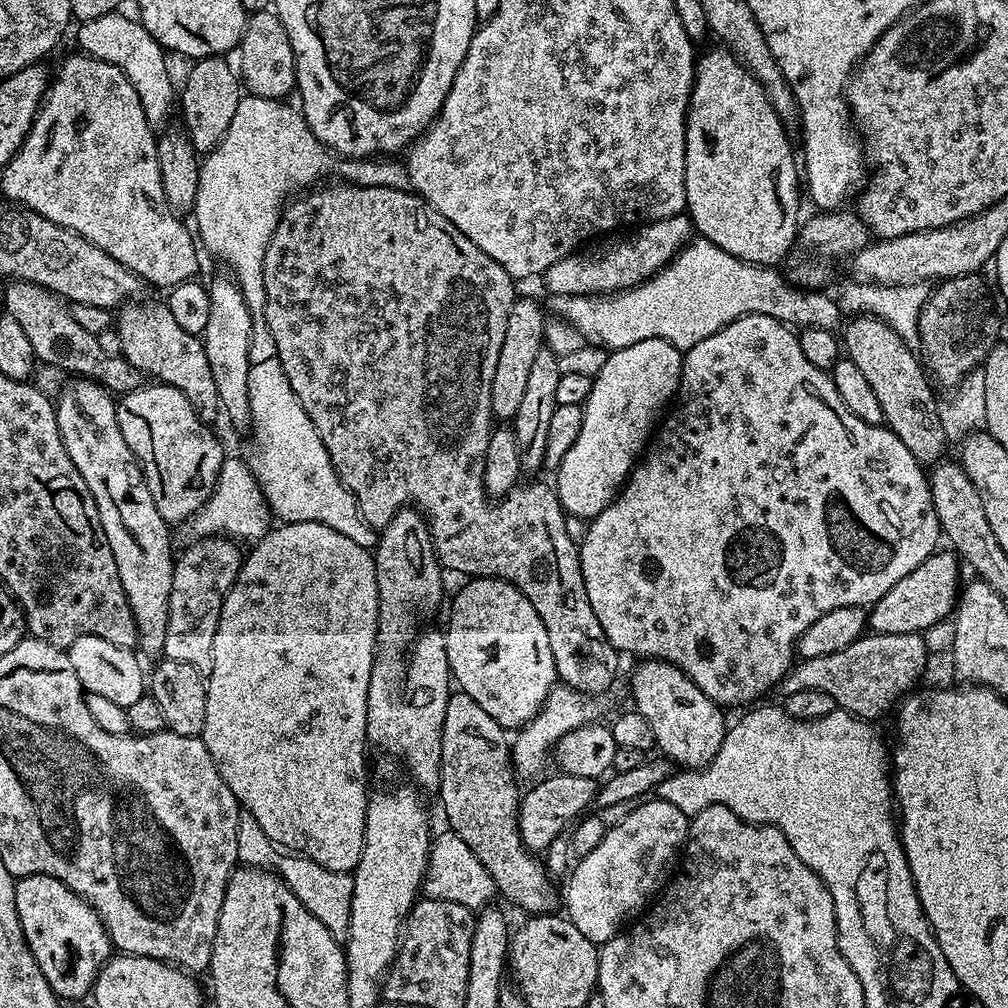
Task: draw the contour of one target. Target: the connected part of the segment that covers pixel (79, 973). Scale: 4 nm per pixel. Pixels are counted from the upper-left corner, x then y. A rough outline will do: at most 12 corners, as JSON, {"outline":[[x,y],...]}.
{"outline":[[58,878],[16,880],[24,940],[57,997],[93,991],[110,941]]}

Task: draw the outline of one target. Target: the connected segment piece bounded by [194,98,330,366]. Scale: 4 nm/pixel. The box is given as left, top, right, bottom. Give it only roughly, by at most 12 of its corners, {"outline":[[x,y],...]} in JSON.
{"outline":[[241,99],[203,157],[199,239],[236,263],[249,365],[276,360],[264,259],[292,180],[329,149],[299,111]]}

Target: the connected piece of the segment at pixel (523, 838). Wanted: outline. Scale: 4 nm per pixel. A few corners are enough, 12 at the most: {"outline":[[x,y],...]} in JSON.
{"outline":[[537,779],[519,797],[521,845],[547,853],[596,799],[596,780]]}

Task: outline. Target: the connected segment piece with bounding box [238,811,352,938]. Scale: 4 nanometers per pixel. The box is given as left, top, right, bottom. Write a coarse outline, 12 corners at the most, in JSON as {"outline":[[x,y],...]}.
{"outline":[[246,811],[238,861],[271,870],[298,902],[347,937],[349,873],[281,850]]}

